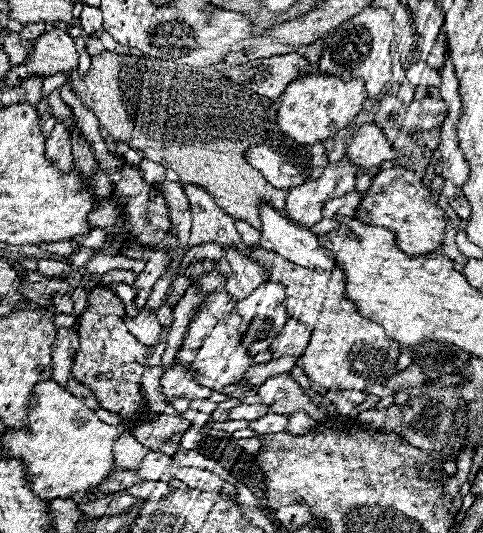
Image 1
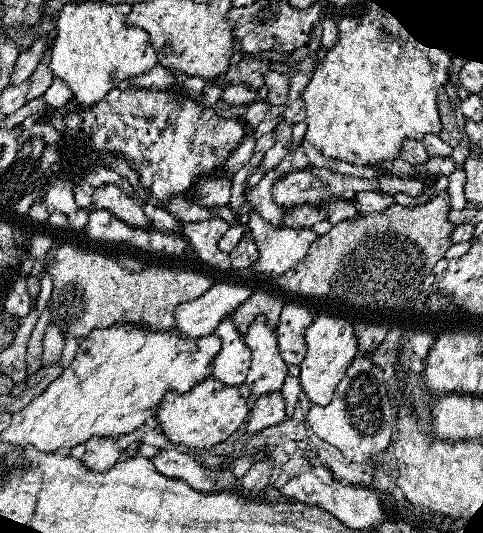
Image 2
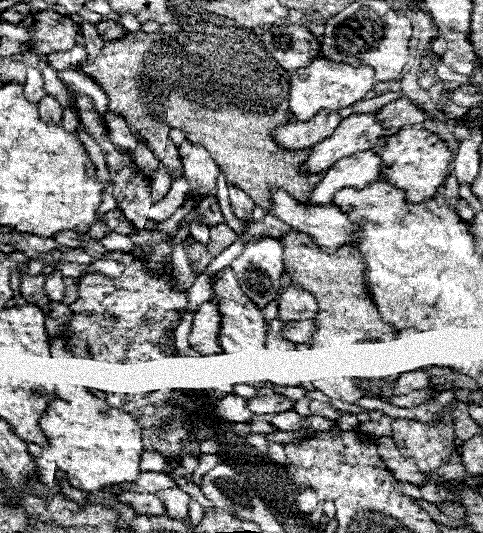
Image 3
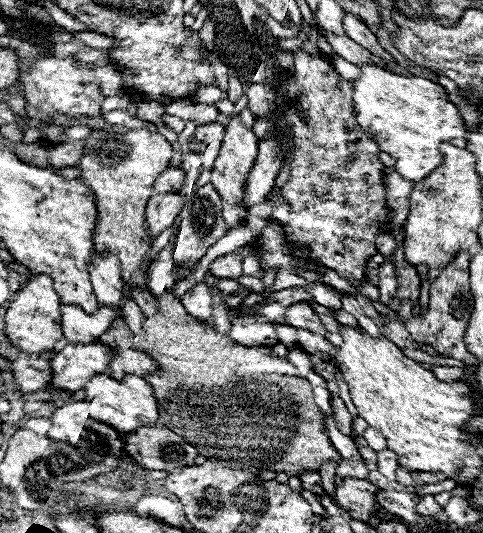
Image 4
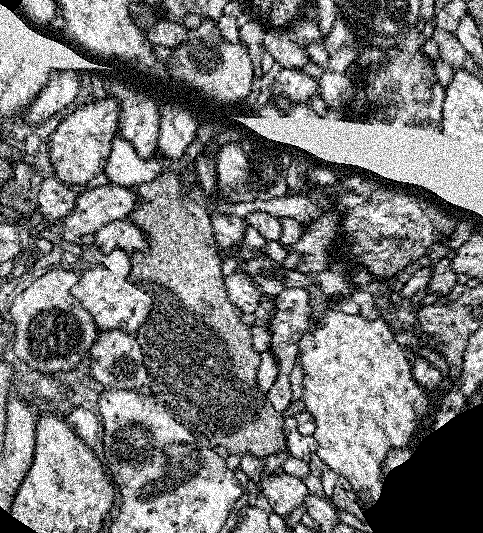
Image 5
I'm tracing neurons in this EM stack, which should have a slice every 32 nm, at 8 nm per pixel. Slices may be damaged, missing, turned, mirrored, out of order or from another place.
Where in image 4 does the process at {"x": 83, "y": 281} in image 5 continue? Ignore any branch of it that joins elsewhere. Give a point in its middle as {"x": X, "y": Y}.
{"x": 119, "y": 403}

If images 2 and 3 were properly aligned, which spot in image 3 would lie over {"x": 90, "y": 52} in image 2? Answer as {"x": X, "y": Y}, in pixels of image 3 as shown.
{"x": 97, "y": 443}

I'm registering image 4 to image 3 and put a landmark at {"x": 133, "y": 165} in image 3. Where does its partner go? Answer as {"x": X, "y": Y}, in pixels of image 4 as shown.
{"x": 313, "y": 360}

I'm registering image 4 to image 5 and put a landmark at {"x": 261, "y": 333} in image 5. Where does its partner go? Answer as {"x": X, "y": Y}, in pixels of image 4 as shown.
{"x": 297, "y": 357}

